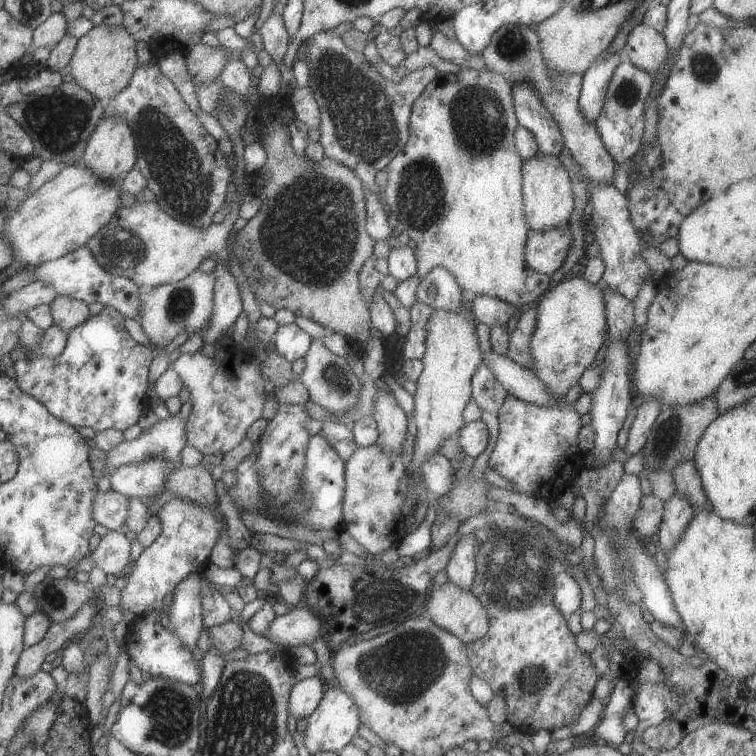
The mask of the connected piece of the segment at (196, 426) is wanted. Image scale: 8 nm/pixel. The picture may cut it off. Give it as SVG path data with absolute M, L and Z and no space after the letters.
M246 341L239 346L231 344L225 346L225 356L222 358L207 357L201 350L190 353L181 353L179 357L169 366L179 375L184 386L189 392L188 403L191 405L187 421L184 423L186 444L196 448L202 456L206 454L222 454L235 448L245 437L247 428L261 417L263 404L270 394L265 392L266 371L256 357L256 350L253 342L248 342L248 347L253 350L246 350Z

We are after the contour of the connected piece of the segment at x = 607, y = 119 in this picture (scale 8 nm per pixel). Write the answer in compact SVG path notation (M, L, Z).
M624 57L611 75L601 112L594 125L609 156L619 165L641 150L645 102L652 90L652 81L650 74L639 70Z

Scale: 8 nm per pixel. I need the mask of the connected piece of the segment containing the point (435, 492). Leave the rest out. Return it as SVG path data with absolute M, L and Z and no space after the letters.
M441 453L432 454L420 469L423 484L431 496L440 497L454 485L454 466Z

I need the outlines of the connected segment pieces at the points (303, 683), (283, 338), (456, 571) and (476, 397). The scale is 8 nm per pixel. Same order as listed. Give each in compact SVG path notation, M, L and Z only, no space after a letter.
M319 675L294 681L288 696L288 711L296 719L306 719L317 708L325 685Z
M295 323L278 326L272 336L273 350L290 363L307 354L311 337Z
M472 534L463 535L456 538L457 544L454 545L448 558L445 572L449 582L458 586L459 589L470 590L473 579L475 578L475 553L477 550L477 540Z
M479 363L471 377L470 387L471 396L481 410L498 412L506 392L487 363Z

